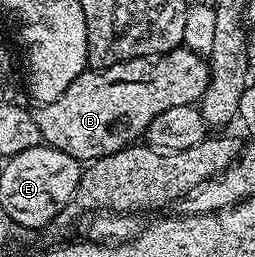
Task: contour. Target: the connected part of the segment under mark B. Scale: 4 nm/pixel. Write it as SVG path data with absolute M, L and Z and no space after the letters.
M185 46L163 56L145 56L111 68L87 70L60 98L33 109L36 127L49 147L79 162L99 160L129 148L145 133L156 114L172 110L172 106L197 105L208 88L209 76L209 63Z

